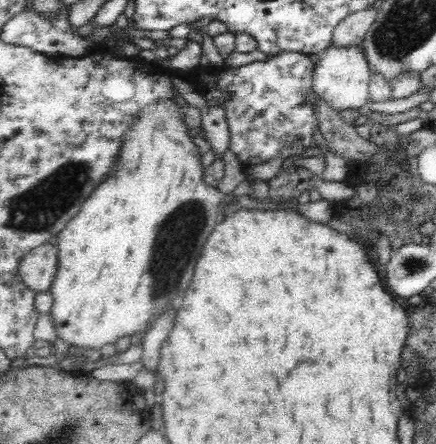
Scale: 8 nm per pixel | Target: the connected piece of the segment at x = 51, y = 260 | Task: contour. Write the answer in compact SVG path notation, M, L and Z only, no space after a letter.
M49 243L41 244L27 252L18 260L19 280L30 289L39 293L50 288L57 266L57 248Z

